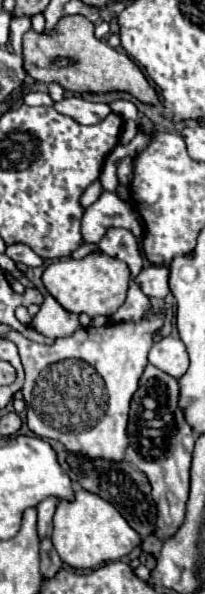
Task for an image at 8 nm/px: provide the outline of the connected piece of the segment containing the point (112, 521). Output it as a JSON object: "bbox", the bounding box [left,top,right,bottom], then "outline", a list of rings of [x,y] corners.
{"bbox":[52,491,140,569],"outline":[[[78,491],[72,503],[58,503],[54,513],[52,543],[60,559],[72,569],[94,569],[102,563],[118,561],[128,555],[136,545],[140,545],[140,537],[110,503],[88,491]]]}

